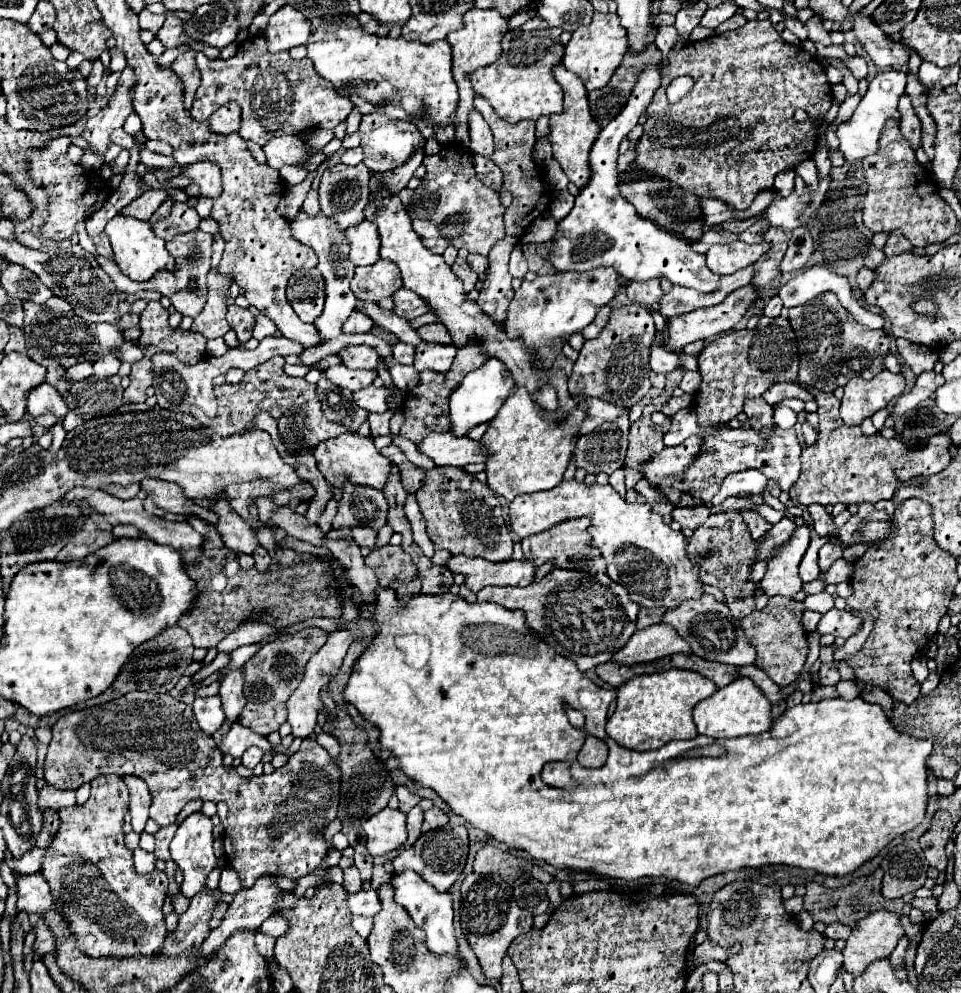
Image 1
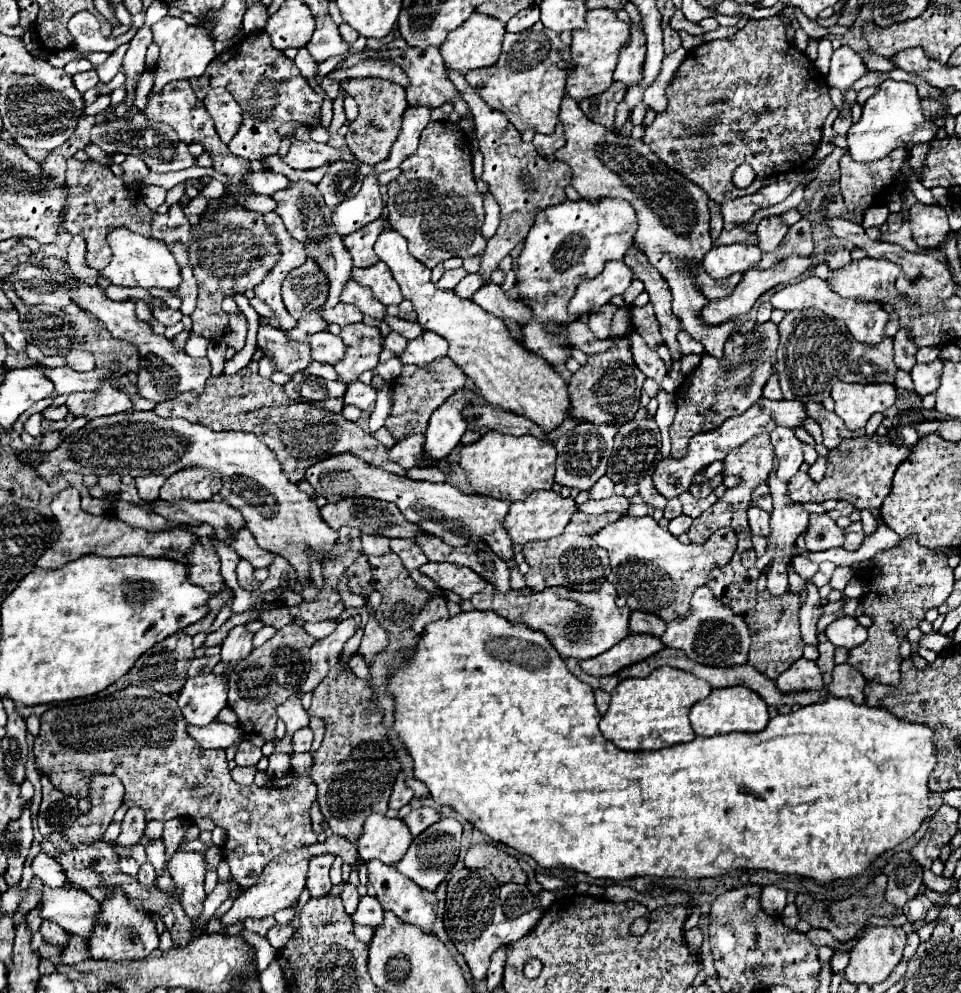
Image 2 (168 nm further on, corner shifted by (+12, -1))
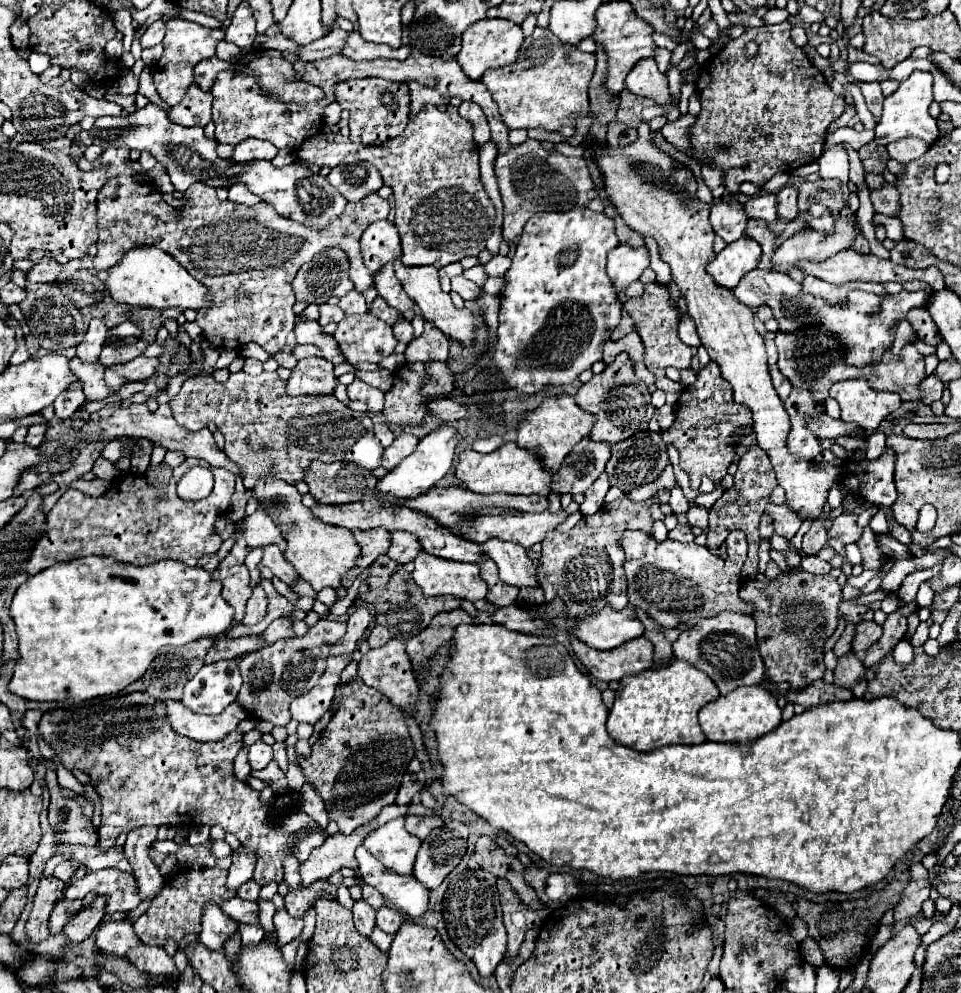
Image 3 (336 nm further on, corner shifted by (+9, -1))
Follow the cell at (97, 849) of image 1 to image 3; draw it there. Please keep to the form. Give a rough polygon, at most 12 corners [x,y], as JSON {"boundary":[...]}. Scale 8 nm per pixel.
{"boundary":[[141,942],[127,954],[141,972],[179,976],[161,946]]}

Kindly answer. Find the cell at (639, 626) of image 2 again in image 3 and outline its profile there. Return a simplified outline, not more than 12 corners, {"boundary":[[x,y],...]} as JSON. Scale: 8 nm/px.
{"boundary":[[643,610],[637,618],[643,622],[643,638],[655,646],[655,662],[673,658],[671,644],[679,630],[663,628]]}

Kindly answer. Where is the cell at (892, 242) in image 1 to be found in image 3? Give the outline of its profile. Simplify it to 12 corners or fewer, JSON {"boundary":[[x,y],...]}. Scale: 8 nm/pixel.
{"boundary":[[891,184],[871,192],[875,212],[899,216],[899,190]]}

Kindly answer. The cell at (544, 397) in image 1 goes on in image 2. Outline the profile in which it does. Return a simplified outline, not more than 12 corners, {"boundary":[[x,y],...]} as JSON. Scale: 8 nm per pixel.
{"boundary":[[386,226],[374,250],[420,326],[488,404],[546,434],[570,394],[500,318],[452,290]]}

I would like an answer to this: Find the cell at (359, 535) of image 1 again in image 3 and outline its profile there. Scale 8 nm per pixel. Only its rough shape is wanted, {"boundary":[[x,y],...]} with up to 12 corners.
{"boundary":[[391,534],[387,556],[407,564],[421,546],[413,534]]}

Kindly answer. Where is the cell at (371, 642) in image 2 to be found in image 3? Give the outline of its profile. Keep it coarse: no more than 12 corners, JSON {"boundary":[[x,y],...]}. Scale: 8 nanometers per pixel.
{"boundary":[[405,644],[359,660],[359,678],[411,714],[417,680]]}

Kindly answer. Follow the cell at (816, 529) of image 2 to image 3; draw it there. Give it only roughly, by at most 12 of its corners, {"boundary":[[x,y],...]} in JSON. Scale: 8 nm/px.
{"boundary":[[841,514],[827,530],[843,544],[857,542],[863,528],[857,516]]}

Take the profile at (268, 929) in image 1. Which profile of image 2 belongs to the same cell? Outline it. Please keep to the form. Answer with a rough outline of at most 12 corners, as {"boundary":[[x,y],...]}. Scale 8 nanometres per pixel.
{"boundary":[[276,924],[268,934],[274,950],[280,950],[294,934],[292,926]]}

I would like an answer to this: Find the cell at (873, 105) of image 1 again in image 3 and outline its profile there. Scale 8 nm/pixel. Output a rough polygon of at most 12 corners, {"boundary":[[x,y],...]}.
{"boundary":[[913,72],[885,98],[875,142],[939,138],[933,76]]}

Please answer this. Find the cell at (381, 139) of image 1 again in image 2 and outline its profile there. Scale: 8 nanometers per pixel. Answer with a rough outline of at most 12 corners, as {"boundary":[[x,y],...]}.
{"boundary":[[348,78],[360,108],[346,144],[374,166],[388,156],[408,106],[382,78]]}

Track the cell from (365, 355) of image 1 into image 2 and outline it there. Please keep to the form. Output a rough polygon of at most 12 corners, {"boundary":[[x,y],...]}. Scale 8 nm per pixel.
{"boundary":[[326,330],[310,336],[312,360],[336,364],[344,354],[338,336]]}

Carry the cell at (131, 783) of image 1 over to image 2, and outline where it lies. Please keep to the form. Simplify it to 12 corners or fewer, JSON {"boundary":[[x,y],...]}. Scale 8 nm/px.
{"boundary":[[130,808],[116,844],[140,844],[146,828],[144,812]]}

